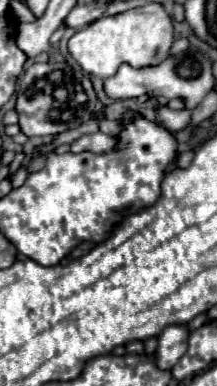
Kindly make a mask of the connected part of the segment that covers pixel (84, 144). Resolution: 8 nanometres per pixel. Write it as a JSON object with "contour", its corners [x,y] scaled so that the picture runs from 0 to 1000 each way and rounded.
{"contour":[[[433,345],[433,350],[378,350],[369,355],[369,381],[332,381],[341,396],[378,391],[424,391],[424,396],[470,396],[507,391],[525,381],[525,360],[479,350],[479,345]]]}

